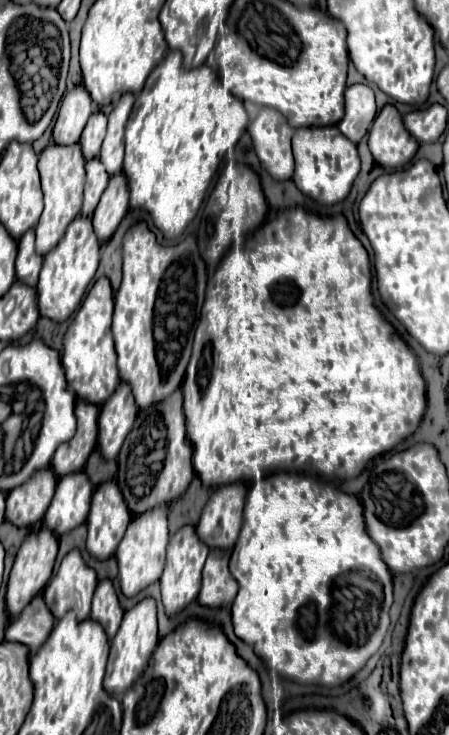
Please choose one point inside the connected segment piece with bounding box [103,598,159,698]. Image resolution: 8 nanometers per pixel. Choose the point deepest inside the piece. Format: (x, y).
(131, 649)

